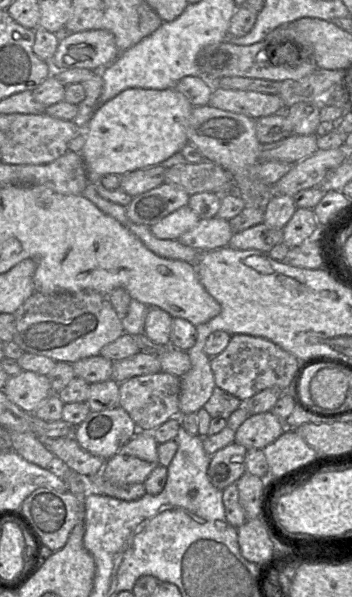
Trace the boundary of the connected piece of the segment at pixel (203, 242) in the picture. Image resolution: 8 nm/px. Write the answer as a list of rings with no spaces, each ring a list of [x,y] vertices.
[[[214,217],[200,220],[177,240],[199,252],[206,252],[228,246],[233,235],[229,221]]]

